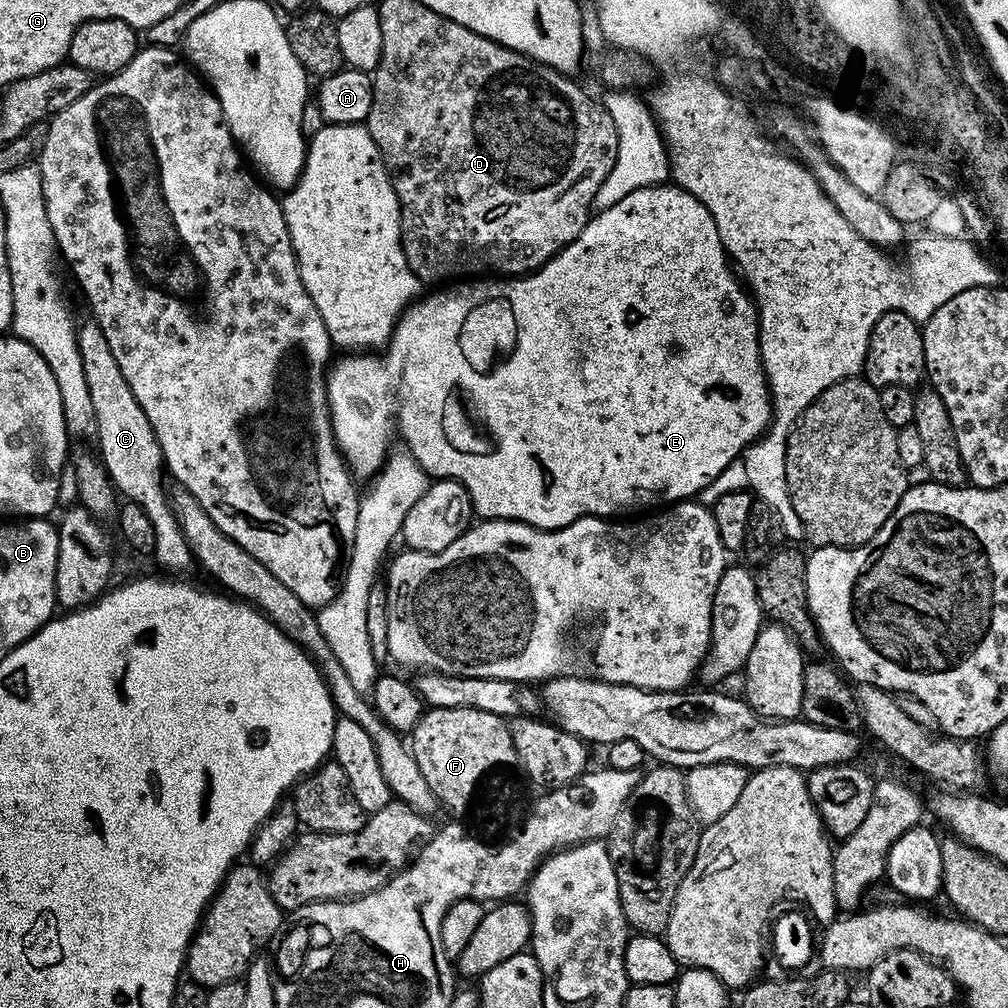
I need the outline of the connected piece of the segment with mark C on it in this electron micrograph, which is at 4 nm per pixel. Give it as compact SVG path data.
M88 322L88 324L81 323L79 325L76 337L78 338L78 350L82 354L82 370L86 370L86 386L90 386L90 398L94 401L94 414L96 415L96 434L95 439L97 441L100 440L100 453L98 453L98 459L101 464L104 465L106 471L108 471L108 478L112 481L112 487L116 489L117 493L124 500L133 500L135 504L138 506L142 506L142 510L146 510L146 514L150 517L150 522L154 526L154 542L156 543L156 550L154 553L154 560L157 560L158 563L161 564L162 567L165 568L165 573L168 574L184 574L184 571L187 570L188 567L194 564L194 557L192 555L192 548L186 542L186 538L182 534L182 530L180 529L180 523L178 522L178 518L176 517L175 512L172 511L172 505L170 503L169 497L164 496L164 476L166 480L166 472L162 467L164 464L164 455L160 452L160 443L156 440L156 435L154 434L154 430L152 429L152 424L146 418L146 414L142 410L142 406L138 406L138 402L134 398L134 394L130 390L130 386L126 382L126 378L122 378L122 370L118 366L118 358L114 358L114 350L110 350L110 342L106 342L106 334L104 331L100 329L100 327L94 322Z

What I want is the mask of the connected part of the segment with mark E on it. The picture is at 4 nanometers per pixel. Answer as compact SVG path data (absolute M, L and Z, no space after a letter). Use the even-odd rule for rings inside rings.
M675 183L651 184L636 189L609 208L599 209L574 242L531 274L519 278L476 278L429 292L432 292L429 296L421 295L404 309L392 337L379 355L344 354L328 369L332 433L353 477L372 478L384 467L397 428L401 438L408 443L408 455L416 459L429 477L457 480L465 488L477 517L517 520L551 530L570 526L570 522L583 516L620 518L623 512L632 512L659 496L668 500L664 502L683 502L699 497L700 491L710 486L748 445L759 440L772 422L772 393L768 390L768 380L760 361L760 329L755 303L726 259L722 238L718 238L718 226L714 226L710 210L706 210L694 194Z

